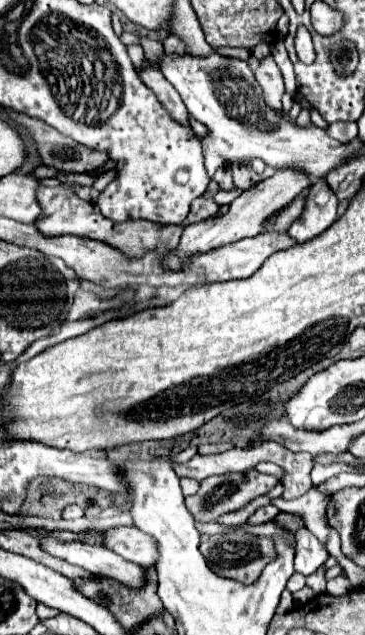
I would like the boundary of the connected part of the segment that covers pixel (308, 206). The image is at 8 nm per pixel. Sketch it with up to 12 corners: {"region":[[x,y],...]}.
{"region":[[325,179],[309,185],[305,209],[289,227],[297,241],[321,235],[337,219]]}

